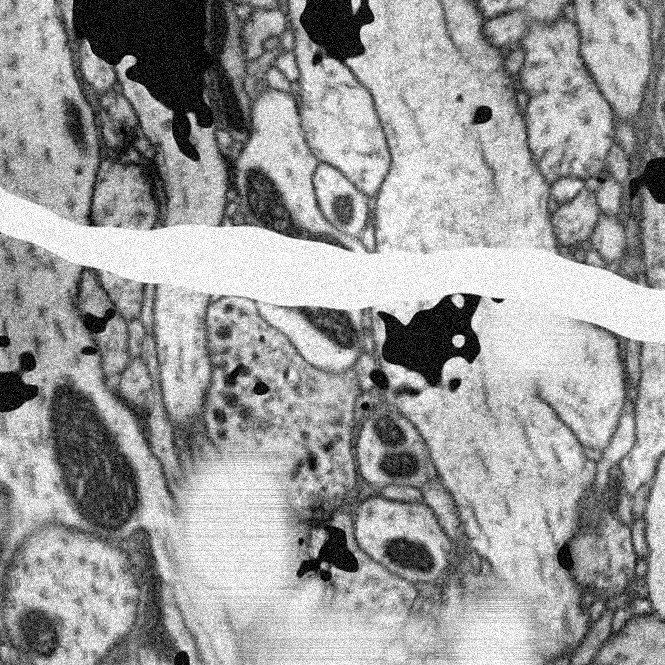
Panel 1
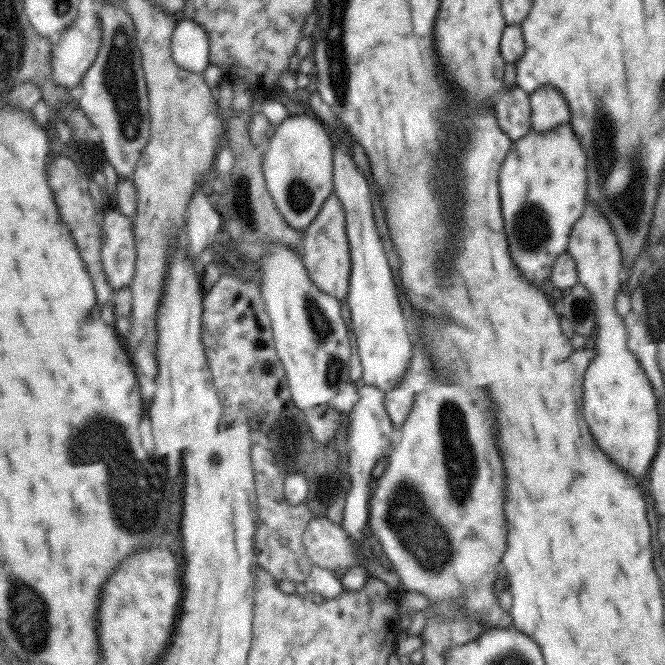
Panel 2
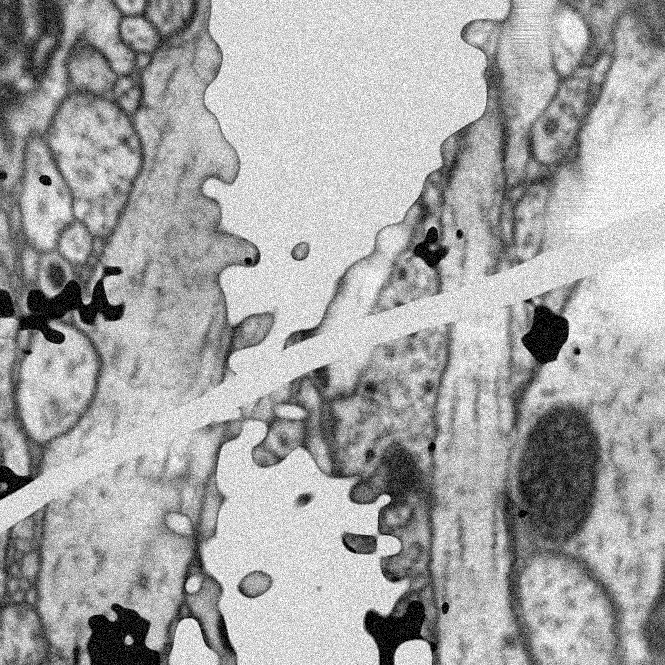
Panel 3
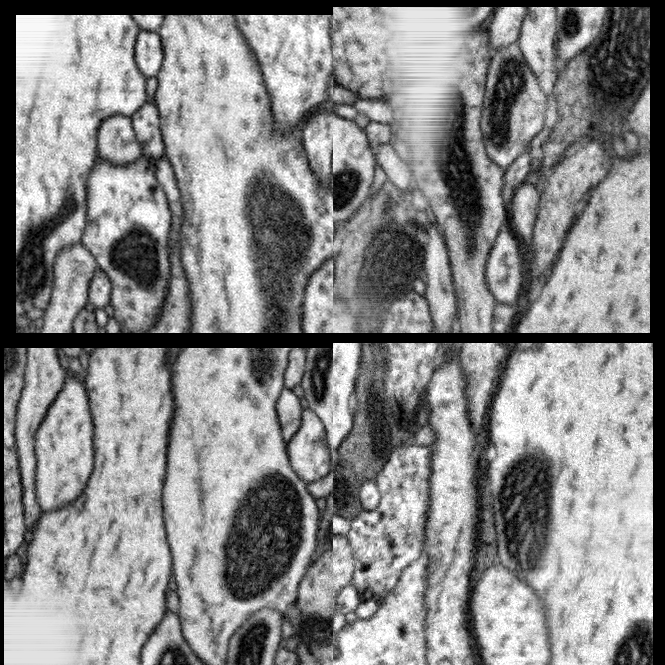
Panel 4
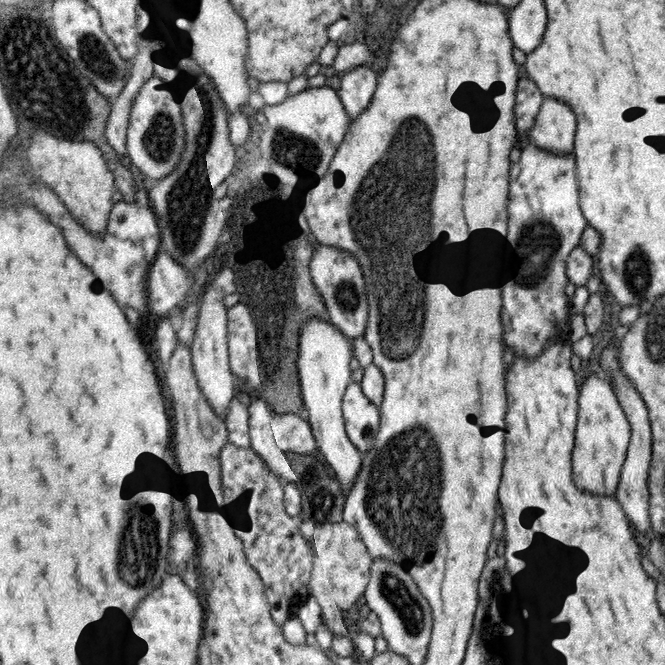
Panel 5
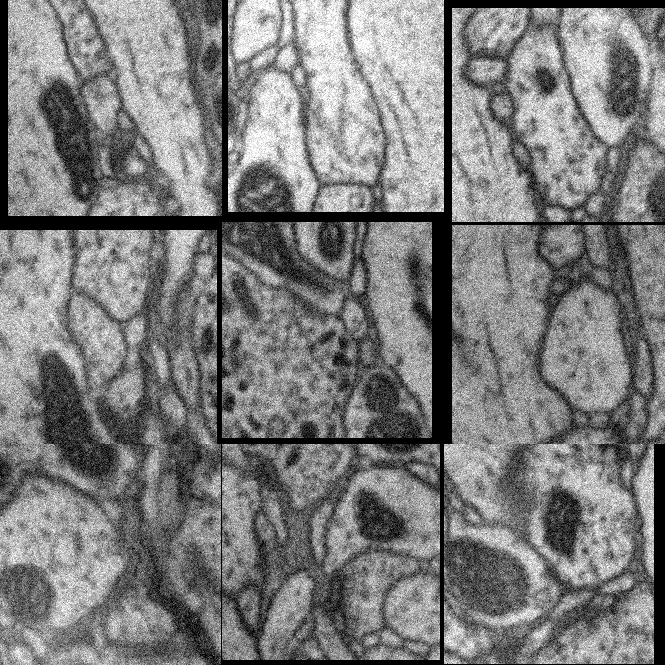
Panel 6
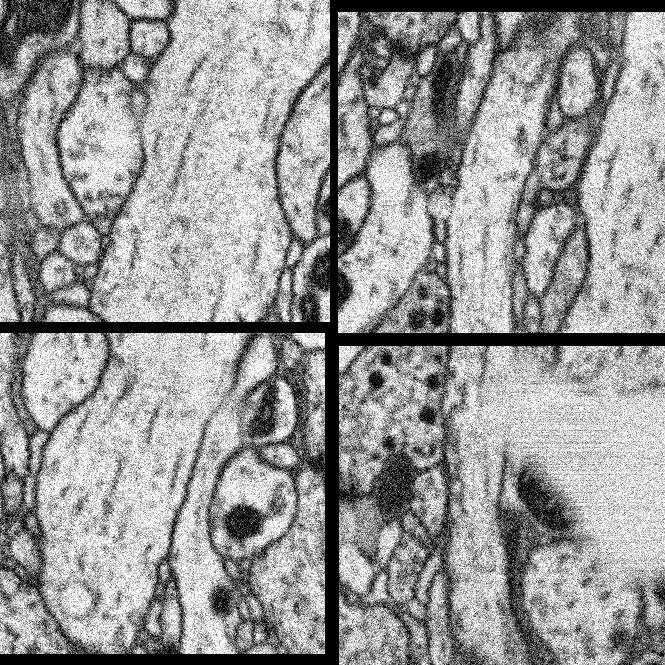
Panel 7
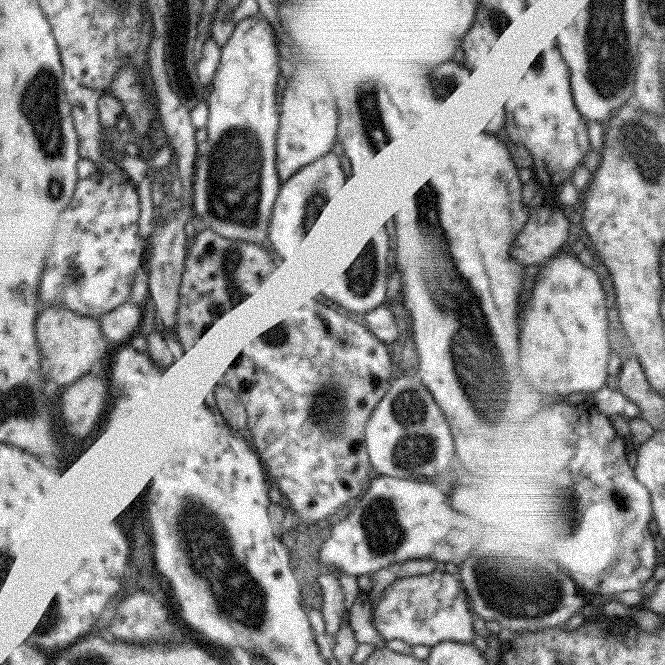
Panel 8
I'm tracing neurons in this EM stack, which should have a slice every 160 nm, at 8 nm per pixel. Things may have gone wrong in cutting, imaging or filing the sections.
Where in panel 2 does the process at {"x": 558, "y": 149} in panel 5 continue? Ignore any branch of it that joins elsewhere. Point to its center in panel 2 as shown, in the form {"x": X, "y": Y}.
{"x": 547, "y": 110}

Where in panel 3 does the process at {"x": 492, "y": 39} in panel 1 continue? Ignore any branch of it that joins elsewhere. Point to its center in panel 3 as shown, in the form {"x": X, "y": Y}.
{"x": 138, "y": 33}

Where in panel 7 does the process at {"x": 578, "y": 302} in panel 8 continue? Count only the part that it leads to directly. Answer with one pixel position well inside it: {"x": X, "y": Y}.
{"x": 64, "y": 363}

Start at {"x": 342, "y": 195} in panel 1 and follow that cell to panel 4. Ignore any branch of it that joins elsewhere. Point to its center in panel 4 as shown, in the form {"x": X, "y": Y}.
{"x": 336, "y": 164}

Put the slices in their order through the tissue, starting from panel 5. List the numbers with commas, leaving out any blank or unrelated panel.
5, 4, 2, 3, 7, 1, 6, 8

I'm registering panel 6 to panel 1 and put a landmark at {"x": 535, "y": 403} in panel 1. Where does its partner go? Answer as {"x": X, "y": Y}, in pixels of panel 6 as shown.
{"x": 547, "y": 379}

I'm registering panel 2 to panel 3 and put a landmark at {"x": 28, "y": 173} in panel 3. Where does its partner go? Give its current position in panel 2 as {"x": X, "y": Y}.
{"x": 612, "y": 193}

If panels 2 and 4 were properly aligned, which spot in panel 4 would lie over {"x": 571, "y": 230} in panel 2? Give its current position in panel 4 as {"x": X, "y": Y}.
{"x": 92, "y": 241}

